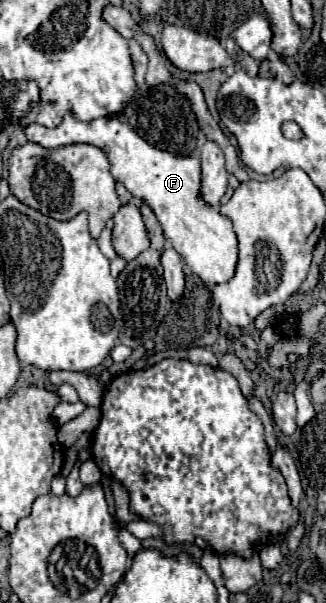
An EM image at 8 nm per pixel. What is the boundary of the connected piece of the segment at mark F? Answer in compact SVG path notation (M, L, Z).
M66 114L56 128L46 128L32 122L30 126L22 126L22 130L28 142L34 142L46 150L68 144L92 144L100 148L112 164L112 176L120 180L136 200L142 200L152 208L164 226L164 236L186 260L192 274L200 276L204 284L224 284L234 276L238 264L238 240L230 218L220 214L218 208L212 208L202 198L198 156L192 154L188 158L180 158L176 154L156 150L118 118L82 122L74 114Z

